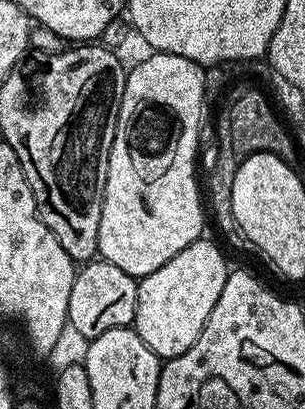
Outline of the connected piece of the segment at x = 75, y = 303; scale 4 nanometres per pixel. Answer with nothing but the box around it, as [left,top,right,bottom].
[67,259,138,339]

